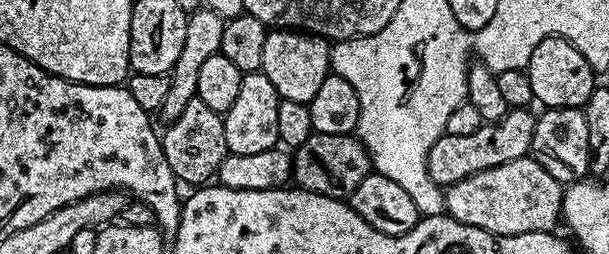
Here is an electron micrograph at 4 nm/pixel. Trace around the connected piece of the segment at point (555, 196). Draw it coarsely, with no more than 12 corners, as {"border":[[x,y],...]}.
{"border":[[535,157],[444,191],[451,218],[495,235],[552,231],[561,183]]}

